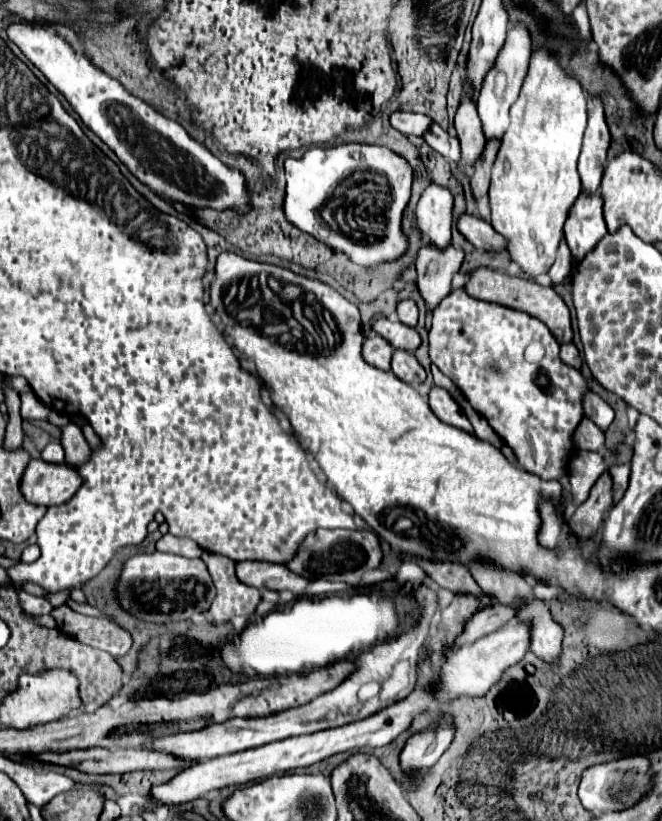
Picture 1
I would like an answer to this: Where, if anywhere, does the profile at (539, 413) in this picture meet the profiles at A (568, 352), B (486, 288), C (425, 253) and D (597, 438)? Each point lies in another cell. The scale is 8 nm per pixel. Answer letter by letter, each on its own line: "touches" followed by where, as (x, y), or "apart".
A: touches (565, 362)
B: touches (516, 309)
C: touches (441, 299)
D: touches (573, 433)

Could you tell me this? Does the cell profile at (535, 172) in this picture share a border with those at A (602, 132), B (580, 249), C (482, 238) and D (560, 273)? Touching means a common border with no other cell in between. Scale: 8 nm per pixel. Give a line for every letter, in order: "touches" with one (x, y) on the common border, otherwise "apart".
A: touches (581, 143)
B: touches (568, 213)
C: touches (500, 234)
D: touches (555, 255)

